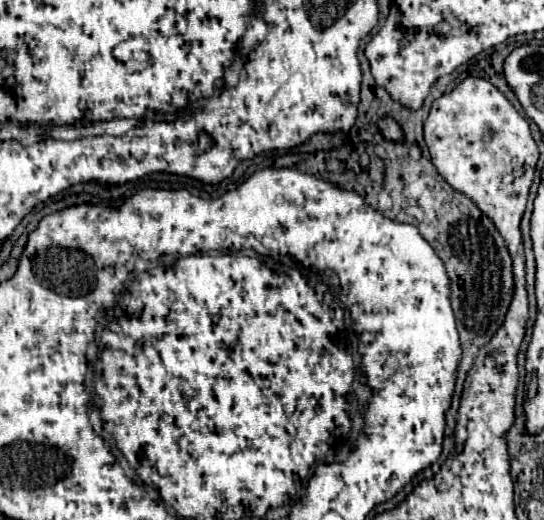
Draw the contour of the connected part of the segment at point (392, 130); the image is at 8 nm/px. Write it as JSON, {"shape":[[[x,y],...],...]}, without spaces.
{"shape":[[[379,122],[379,126],[381,126],[381,132],[383,132],[383,136],[387,140],[393,140],[393,142],[401,140],[403,132],[401,132],[401,128],[399,128],[397,122]]]}

